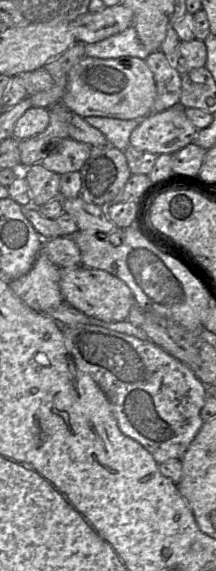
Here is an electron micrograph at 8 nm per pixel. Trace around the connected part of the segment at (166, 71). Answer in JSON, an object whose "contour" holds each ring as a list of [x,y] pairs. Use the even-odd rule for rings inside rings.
{"contour":[[[157,50],[152,52],[145,61],[153,73],[156,85],[156,98],[152,113],[180,103],[182,75],[172,66],[170,59]]]}

